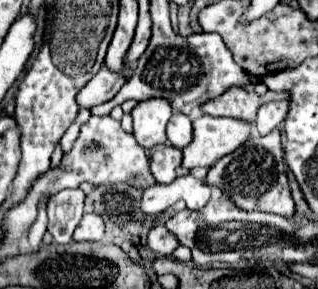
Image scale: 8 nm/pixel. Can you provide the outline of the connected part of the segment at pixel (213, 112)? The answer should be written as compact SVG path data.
M231 88L223 96L217 96L201 106L201 110L209 116L223 116L223 118L237 118L249 120L253 124L256 120L257 108L271 100L286 100L290 98L288 92L268 90L265 96L257 96L255 92L245 92L245 88Z

